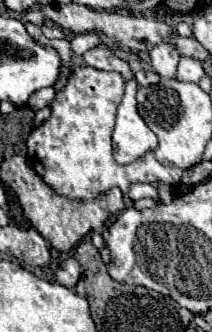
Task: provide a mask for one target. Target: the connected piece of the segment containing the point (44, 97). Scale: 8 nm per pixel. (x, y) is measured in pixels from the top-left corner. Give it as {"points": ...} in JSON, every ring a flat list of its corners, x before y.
{"points":[[47,87,47,89,35,91,35,93,29,97,27,105,29,105,33,111,39,111,39,109,47,107,53,99,55,99,55,89,53,89,53,87]]}

